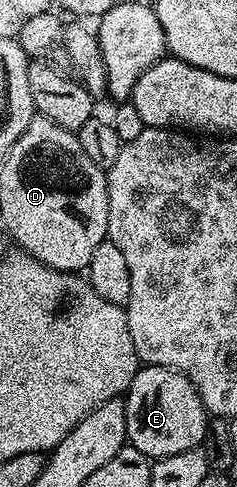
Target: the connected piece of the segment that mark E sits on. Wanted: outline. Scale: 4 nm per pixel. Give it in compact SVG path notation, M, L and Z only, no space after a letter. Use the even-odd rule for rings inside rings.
M140 366L125 392L125 402L127 405L127 443L136 447L141 453L145 453L152 461L173 457L173 453L196 450L207 438L209 412L203 408L203 402L195 386L172 367Z

